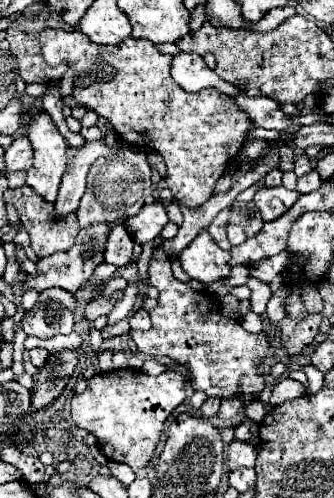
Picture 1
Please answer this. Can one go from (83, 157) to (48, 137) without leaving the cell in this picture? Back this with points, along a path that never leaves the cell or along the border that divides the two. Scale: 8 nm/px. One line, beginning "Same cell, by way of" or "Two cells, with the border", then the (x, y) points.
Two cells, with the border (54, 203), (58, 197), (58, 190), (59, 185), (61, 184), (62, 176), (65, 174), (66, 171), (66, 152), (68, 146)

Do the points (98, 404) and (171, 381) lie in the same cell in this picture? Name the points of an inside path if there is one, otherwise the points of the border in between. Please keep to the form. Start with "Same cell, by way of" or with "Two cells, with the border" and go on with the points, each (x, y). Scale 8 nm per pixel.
Same cell, by way of (136, 397)

